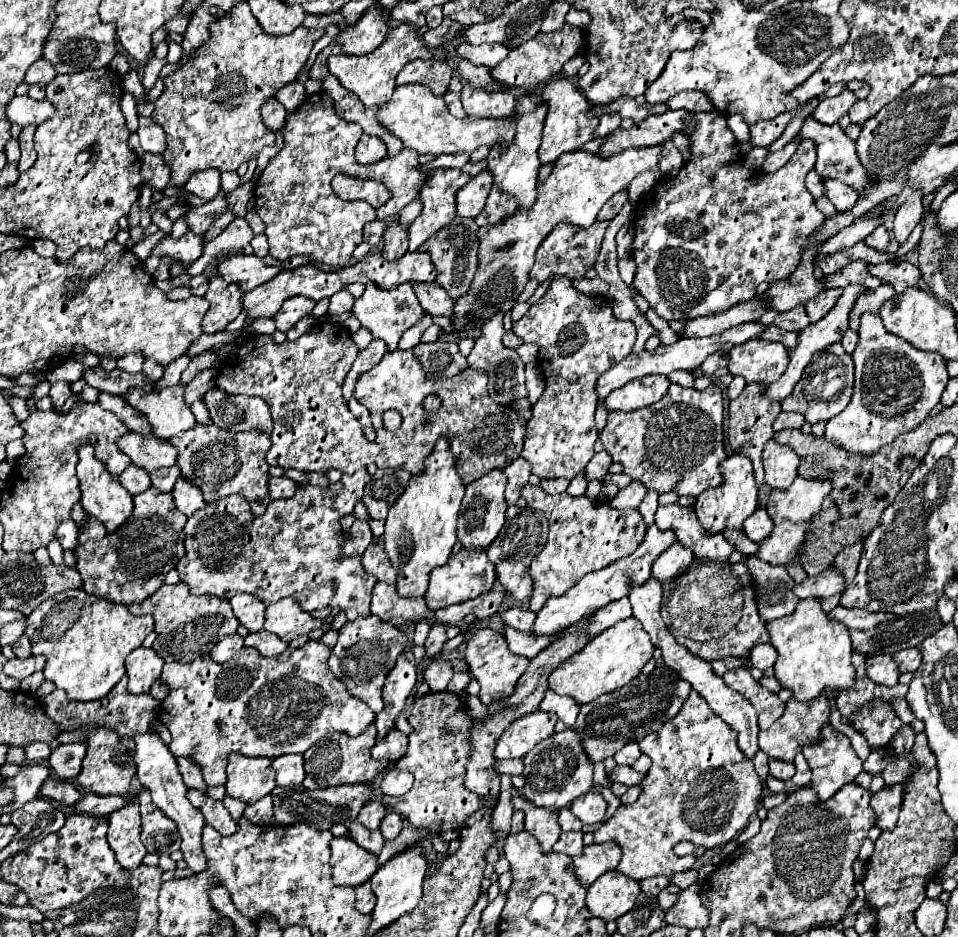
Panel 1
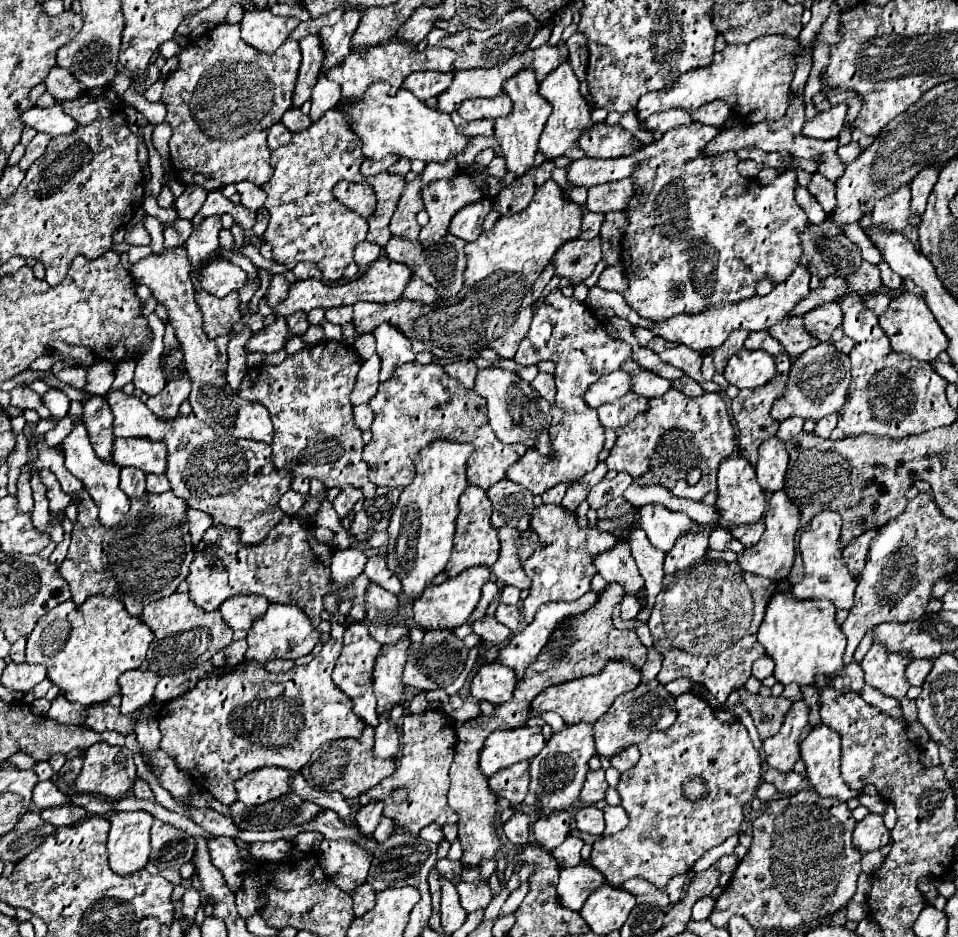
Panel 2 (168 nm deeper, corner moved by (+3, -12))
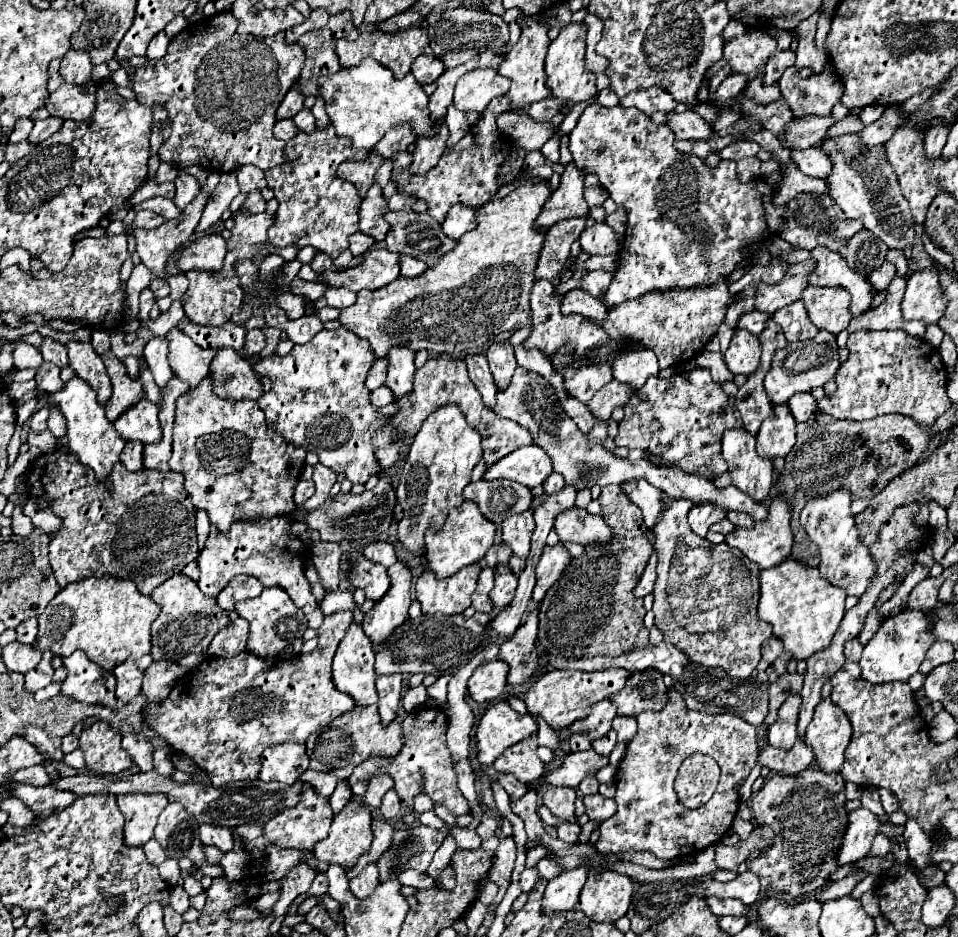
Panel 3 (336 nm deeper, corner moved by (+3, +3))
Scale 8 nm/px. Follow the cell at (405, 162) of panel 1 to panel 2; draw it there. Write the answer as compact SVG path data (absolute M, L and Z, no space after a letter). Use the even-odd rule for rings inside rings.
M332 109L318 123L312 123L308 129L294 133L292 141L272 153L274 175L270 183L262 189L266 191L264 207L270 211L270 223L264 233L266 241L272 245L274 261L294 269L300 261L314 261L326 281L342 279L344 269L352 263L354 247L360 241L370 241L384 247L390 241L390 219L396 211L396 203L406 187L402 175L378 173L374 177L364 177L360 173L362 155L360 149L350 151L350 143L356 137L350 127L346 127L342 115ZM348 179L354 183L368 183L376 191L376 213L362 219L358 213L350 211L346 205L338 203L332 195L332 187ZM370 227L370 229L368 229ZM368 231L368 237L366 237Z

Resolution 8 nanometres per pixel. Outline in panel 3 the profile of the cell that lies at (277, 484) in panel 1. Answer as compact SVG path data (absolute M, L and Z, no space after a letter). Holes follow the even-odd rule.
M300 480L296 490L294 490L294 500L304 502L304 500L308 500L312 496L312 492L314 492L314 482L312 480Z

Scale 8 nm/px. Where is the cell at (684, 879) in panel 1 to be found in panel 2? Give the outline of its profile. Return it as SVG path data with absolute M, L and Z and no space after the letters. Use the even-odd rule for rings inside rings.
M704 897L700 899L694 909L692 909L692 919L694 921L702 921L702 919L708 919L710 917L710 911L714 911L714 899L712 897Z

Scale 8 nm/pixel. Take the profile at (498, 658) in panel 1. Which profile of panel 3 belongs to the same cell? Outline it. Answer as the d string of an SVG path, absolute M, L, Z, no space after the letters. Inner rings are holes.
M490 660L478 666L468 680L468 694L476 702L486 702L500 698L506 688L506 676L508 676L508 664L504 660Z

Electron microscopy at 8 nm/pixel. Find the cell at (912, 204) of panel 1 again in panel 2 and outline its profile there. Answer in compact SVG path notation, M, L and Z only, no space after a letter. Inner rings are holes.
M926 167L926 171L920 171L914 177L914 183L910 183L910 189L912 189L912 211L914 213L918 213L918 215L924 213L928 195L930 195L932 187L936 185L938 173L940 173L940 167Z

